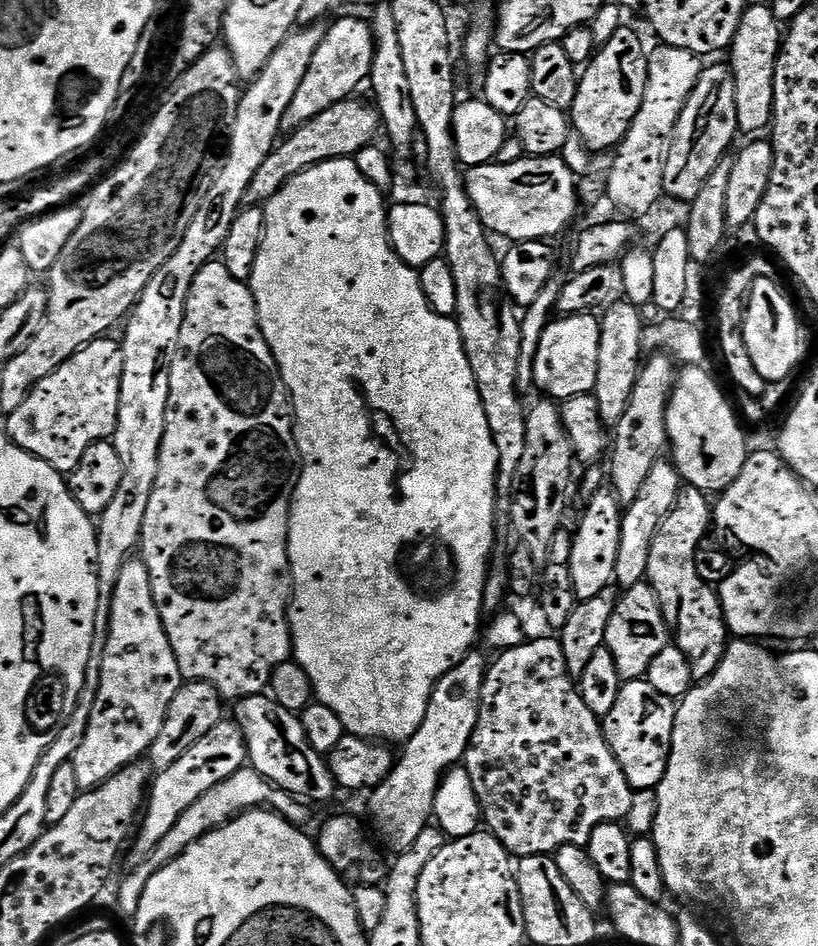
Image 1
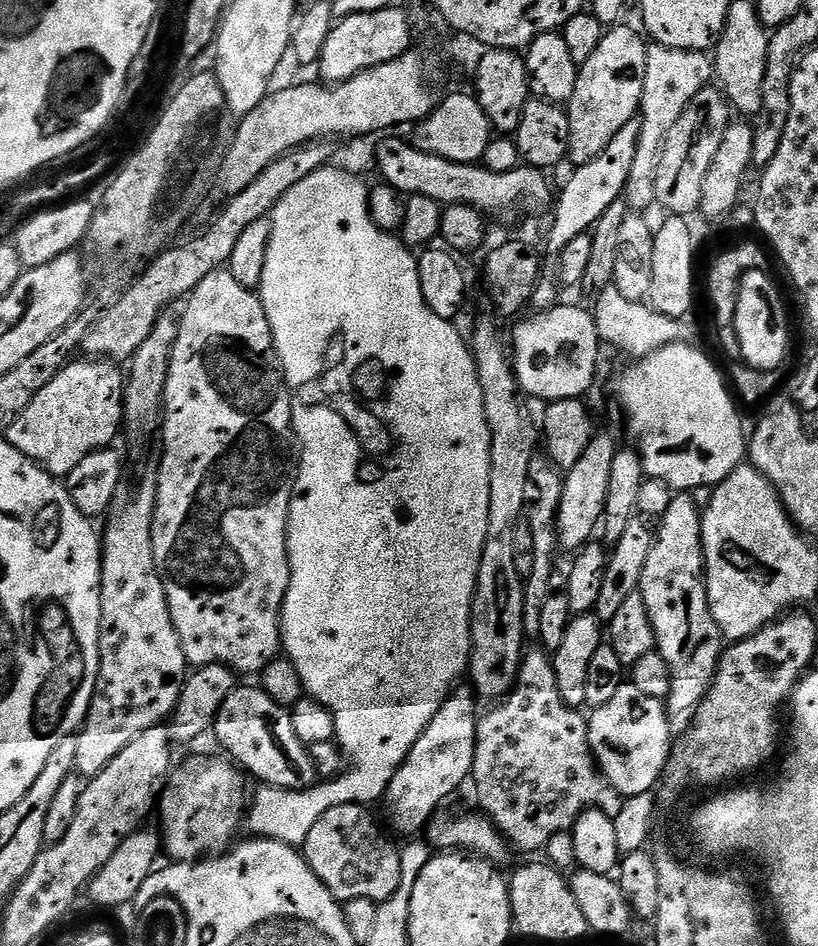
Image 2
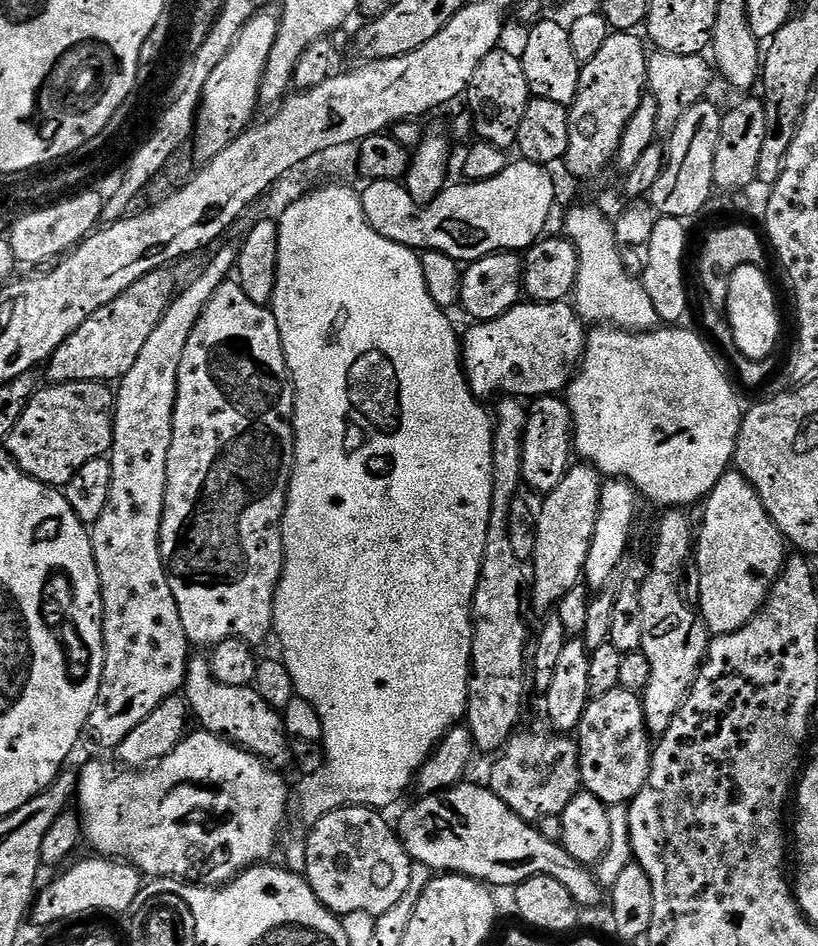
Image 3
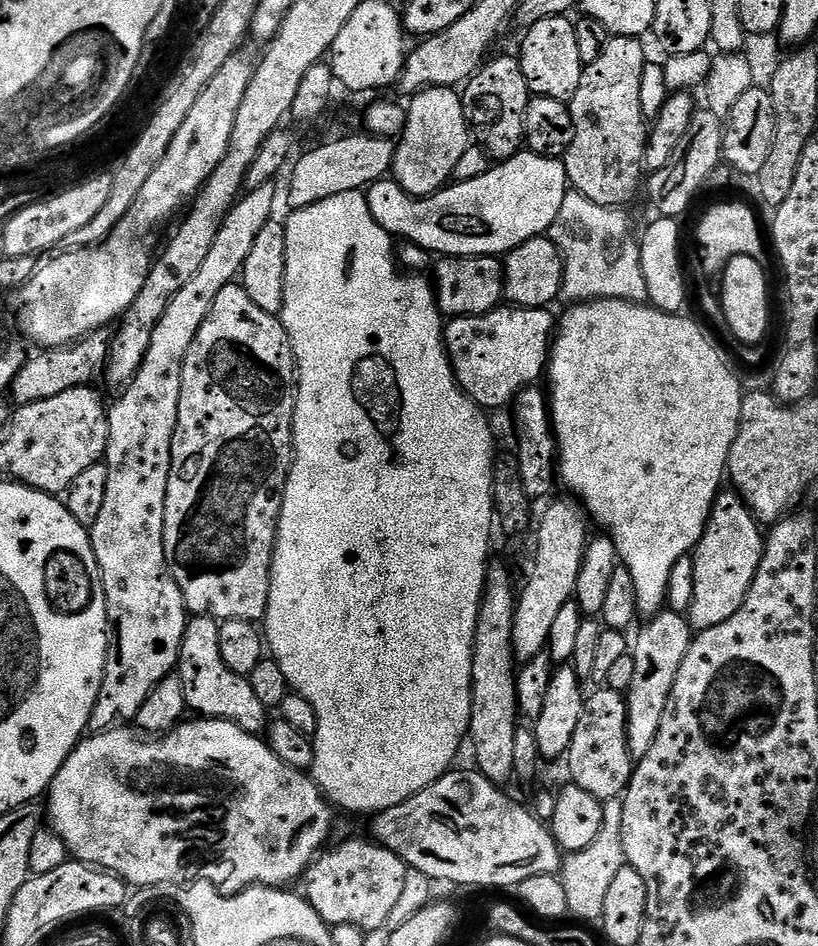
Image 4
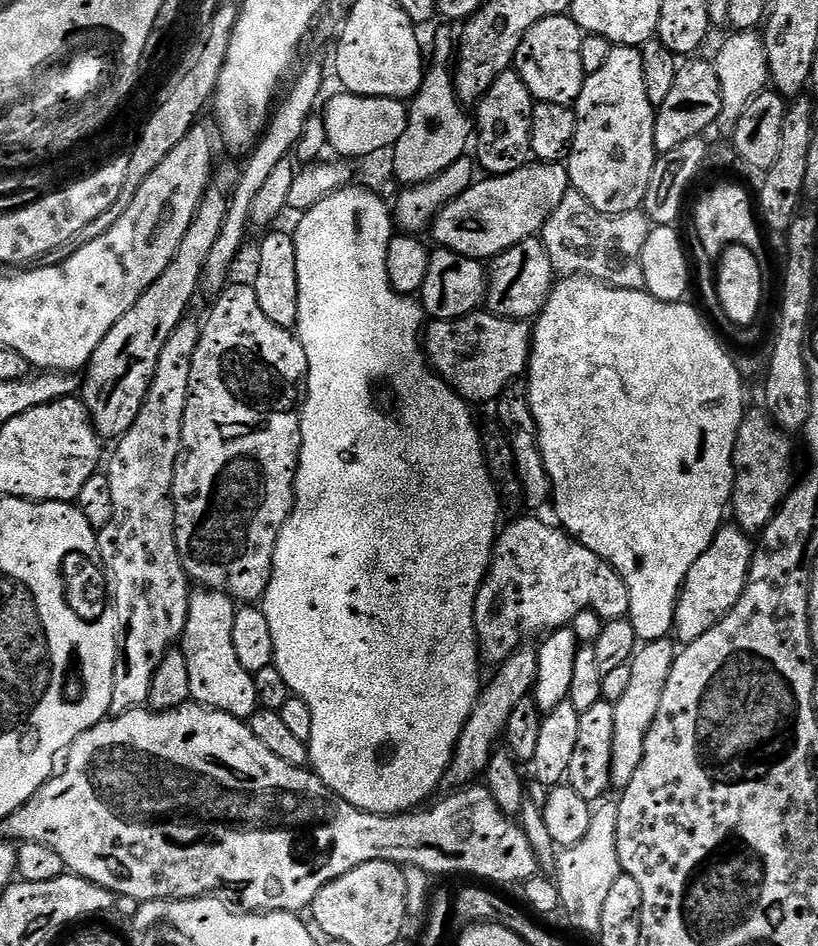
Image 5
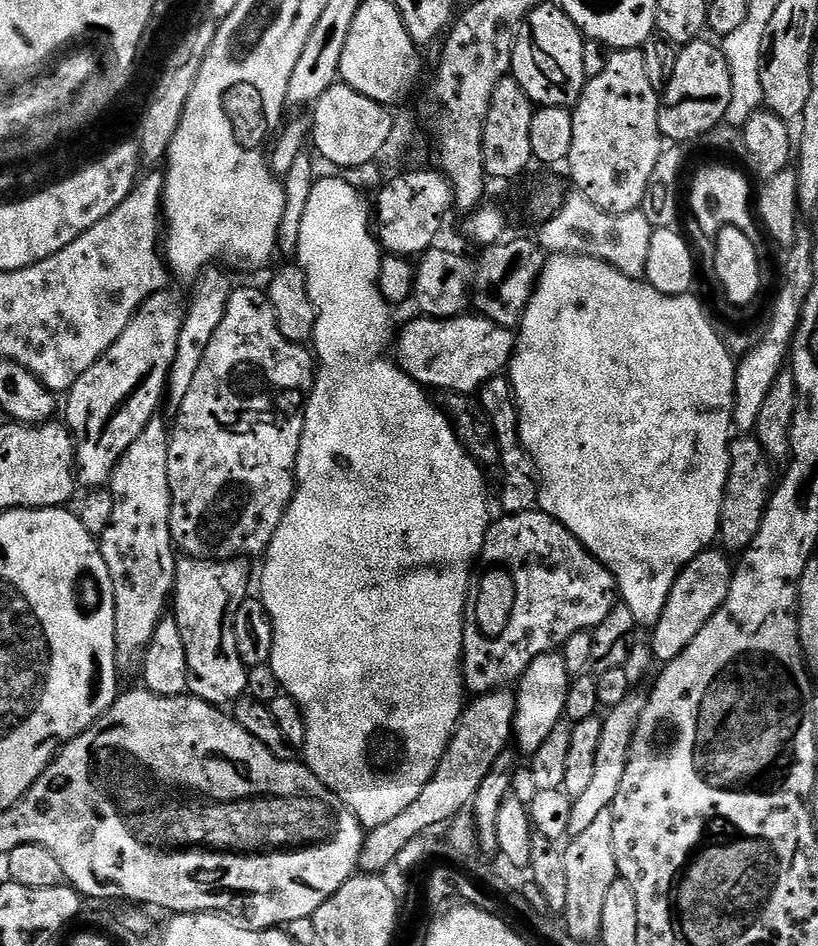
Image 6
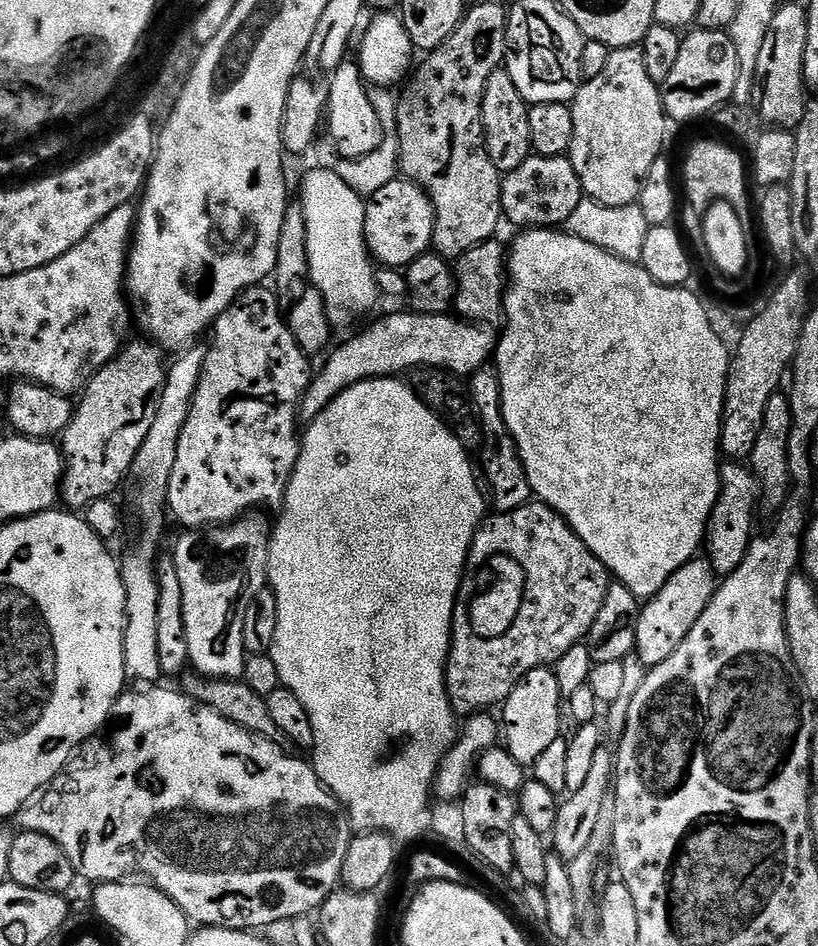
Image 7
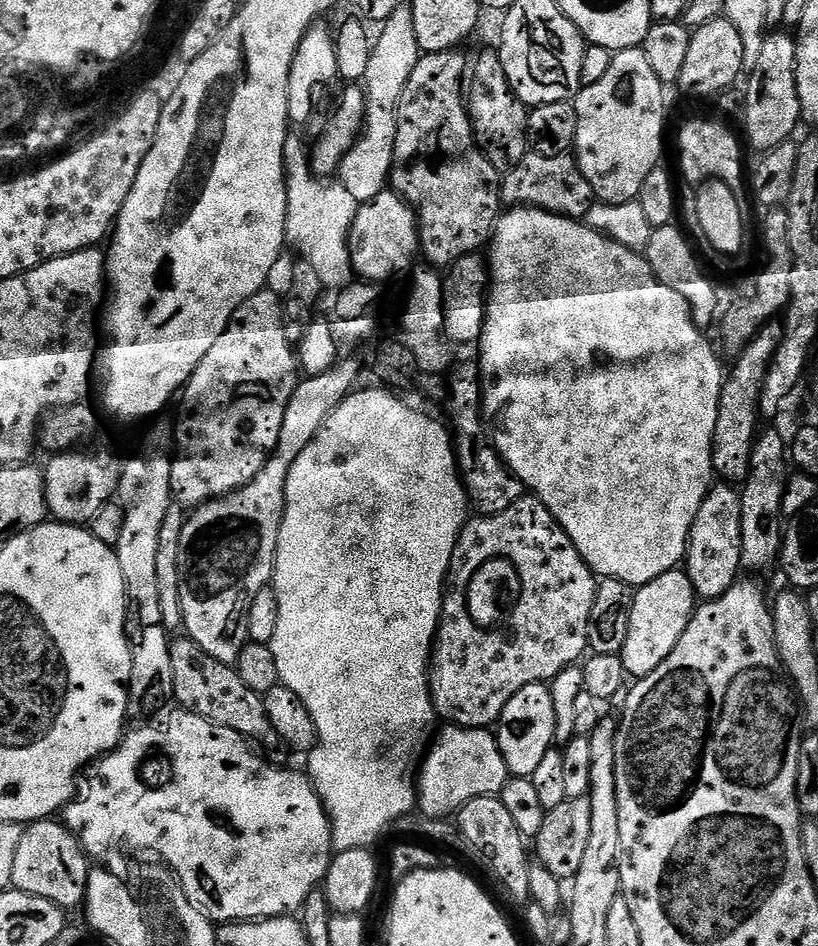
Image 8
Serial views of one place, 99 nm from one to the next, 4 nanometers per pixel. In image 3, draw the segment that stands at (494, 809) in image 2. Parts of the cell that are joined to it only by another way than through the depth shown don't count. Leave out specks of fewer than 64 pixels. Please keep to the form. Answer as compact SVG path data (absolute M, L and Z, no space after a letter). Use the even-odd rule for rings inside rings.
M551 727L536 728L533 732L517 730L504 743L486 779L491 788L518 818L539 822L560 816L582 790L580 783L580 755L575 739L568 734L557 734Z

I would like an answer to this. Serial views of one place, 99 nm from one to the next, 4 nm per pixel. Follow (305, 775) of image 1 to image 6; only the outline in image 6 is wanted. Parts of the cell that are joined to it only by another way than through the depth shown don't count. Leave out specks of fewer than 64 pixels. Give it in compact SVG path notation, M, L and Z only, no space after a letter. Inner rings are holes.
M181 555L176 562L176 590L174 593L174 615L178 630L182 630L182 642L186 642L188 663L188 692L207 704L217 706L235 705L248 691L248 669L242 658L238 658L238 646L234 643L234 618L238 606L249 599L248 568L243 559L195 560L193 556Z

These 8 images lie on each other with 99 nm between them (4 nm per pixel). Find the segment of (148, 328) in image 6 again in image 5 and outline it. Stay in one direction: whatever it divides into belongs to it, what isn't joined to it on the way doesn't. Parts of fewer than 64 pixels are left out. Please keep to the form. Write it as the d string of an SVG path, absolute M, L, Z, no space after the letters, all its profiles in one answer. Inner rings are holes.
M228 164L225 168L215 169L214 179L204 192L196 216L190 222L170 266L166 266L164 273L144 291L142 298L138 298L138 302L134 302L134 306L114 322L110 334L106 334L98 350L94 350L92 361L82 376L82 399L88 423L105 441L112 442L123 436L134 422L154 376L162 346L185 319L187 312L184 311L191 306L196 292L198 294L204 262L222 230L237 175L237 165Z

